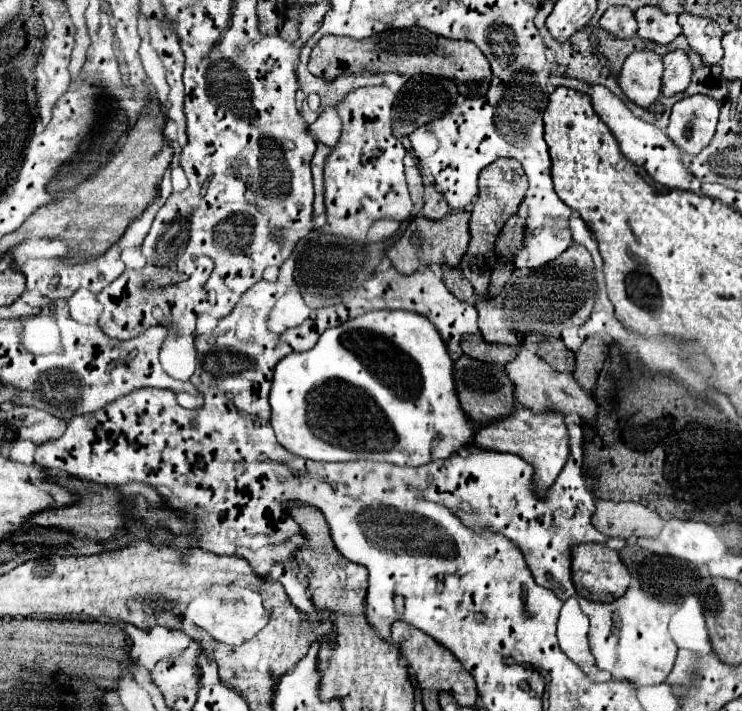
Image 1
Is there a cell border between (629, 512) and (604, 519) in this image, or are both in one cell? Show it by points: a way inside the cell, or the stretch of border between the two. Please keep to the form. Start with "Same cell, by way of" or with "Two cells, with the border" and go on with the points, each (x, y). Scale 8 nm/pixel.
Same cell, by way of (604, 518)

